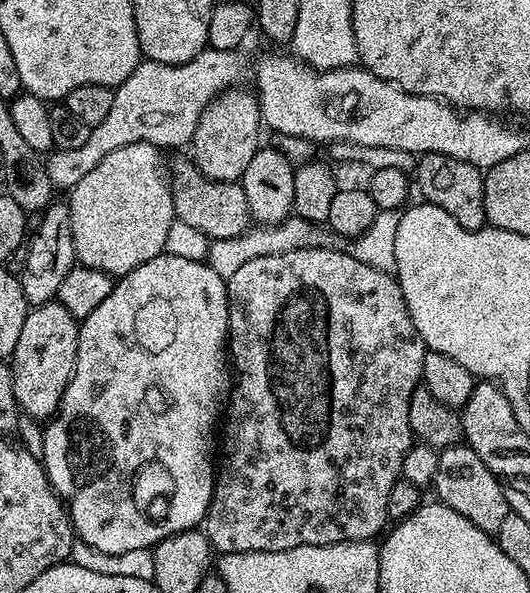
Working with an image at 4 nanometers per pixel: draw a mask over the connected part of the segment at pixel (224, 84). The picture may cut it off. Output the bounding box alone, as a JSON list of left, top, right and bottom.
[46,48,240,191]

